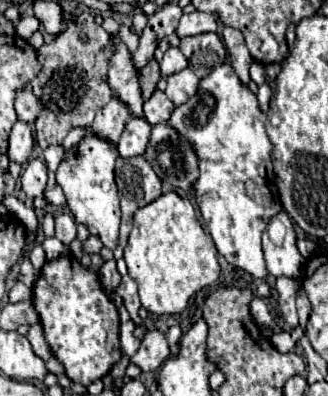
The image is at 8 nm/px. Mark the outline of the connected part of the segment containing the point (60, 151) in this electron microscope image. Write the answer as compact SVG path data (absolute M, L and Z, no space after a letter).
M48 146L48 148L44 150L46 166L48 166L48 170L52 170L52 172L56 172L56 168L58 168L58 164L60 164L62 158L64 158L64 148L62 148L62 146Z

